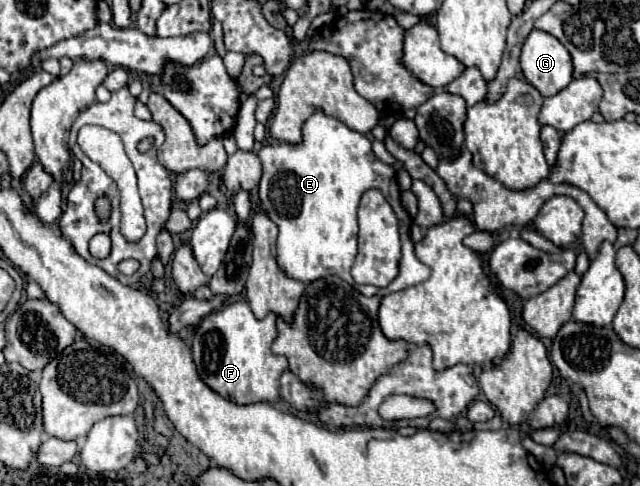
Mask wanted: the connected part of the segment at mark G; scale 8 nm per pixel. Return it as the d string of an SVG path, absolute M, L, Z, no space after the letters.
M531 30L521 50L521 70L529 84L543 96L555 96L573 80L573 64L567 48L551 34Z

